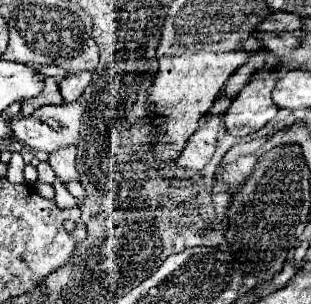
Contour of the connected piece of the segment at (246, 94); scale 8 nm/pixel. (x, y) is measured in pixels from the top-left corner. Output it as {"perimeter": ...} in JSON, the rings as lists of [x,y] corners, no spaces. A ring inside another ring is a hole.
{"perimeter":[[[267,72],[263,76],[249,80],[249,84],[233,100],[227,112],[225,126],[229,134],[245,136],[257,132],[277,116],[279,108],[273,106],[271,98],[275,82],[277,82],[277,72]]]}

